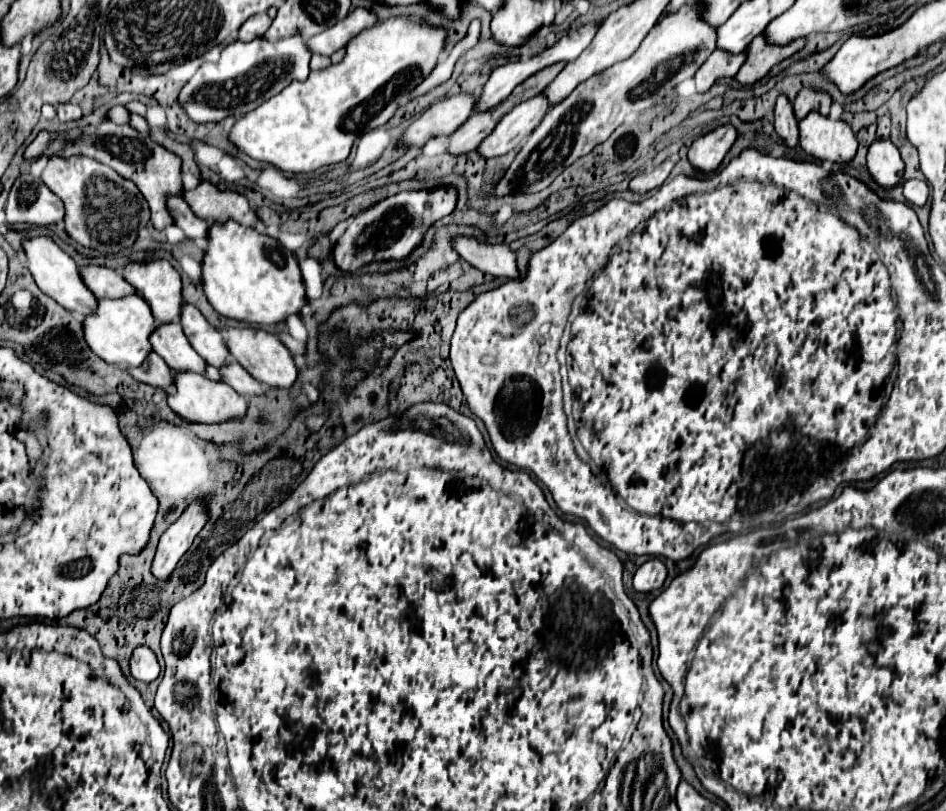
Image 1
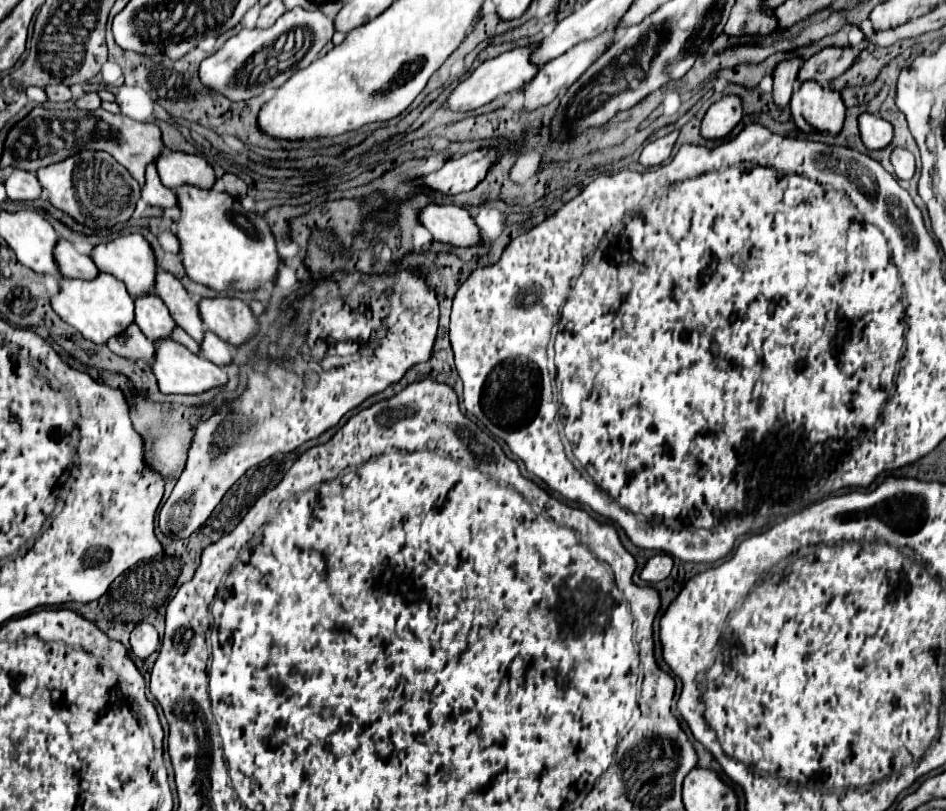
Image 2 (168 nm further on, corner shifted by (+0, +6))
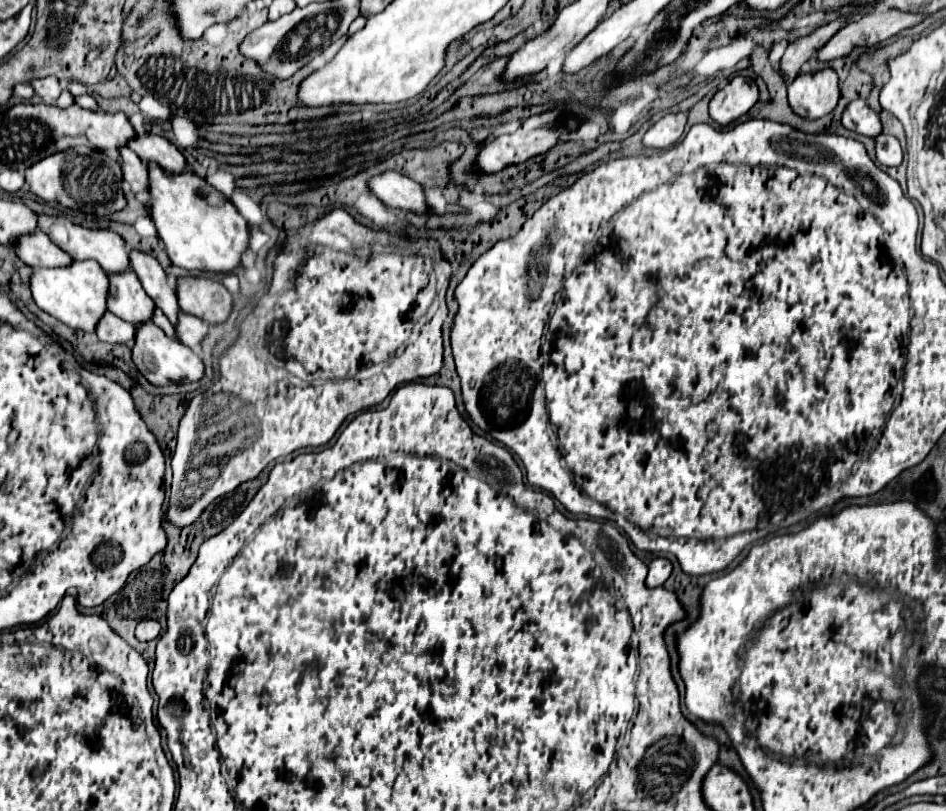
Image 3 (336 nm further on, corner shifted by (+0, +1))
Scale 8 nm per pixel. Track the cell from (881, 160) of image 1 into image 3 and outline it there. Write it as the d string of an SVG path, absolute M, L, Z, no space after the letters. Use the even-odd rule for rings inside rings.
M852 100L844 112L842 112L842 126L858 132L858 134L866 134L870 138L876 138L878 132L882 132L882 124L878 114L866 104L866 100Z

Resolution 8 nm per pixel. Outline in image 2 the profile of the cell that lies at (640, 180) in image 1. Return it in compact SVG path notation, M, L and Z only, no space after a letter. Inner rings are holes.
M672 131L670 135L644 145L642 155L640 155L640 165L646 167L646 169L652 169L652 167L662 165L670 157L676 139L678 139L678 131Z

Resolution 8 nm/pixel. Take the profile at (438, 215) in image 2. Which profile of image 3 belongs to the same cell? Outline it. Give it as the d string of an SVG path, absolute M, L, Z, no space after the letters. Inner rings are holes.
M386 170L378 176L372 176L368 180L368 188L386 206L400 208L404 212L426 214L428 204L424 200L422 186L396 170Z

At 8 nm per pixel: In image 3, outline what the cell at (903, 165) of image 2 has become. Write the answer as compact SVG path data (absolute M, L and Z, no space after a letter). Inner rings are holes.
M878 134L876 138L876 160L884 166L898 166L902 162L900 142L890 134Z

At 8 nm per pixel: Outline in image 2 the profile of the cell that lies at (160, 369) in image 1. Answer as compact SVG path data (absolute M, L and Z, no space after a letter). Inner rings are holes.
M130 325L130 329L126 329L126 337L118 337L118 341L110 341L110 351L130 359L130 361L146 361L152 363L154 361L154 343L148 341L142 331L136 325Z

